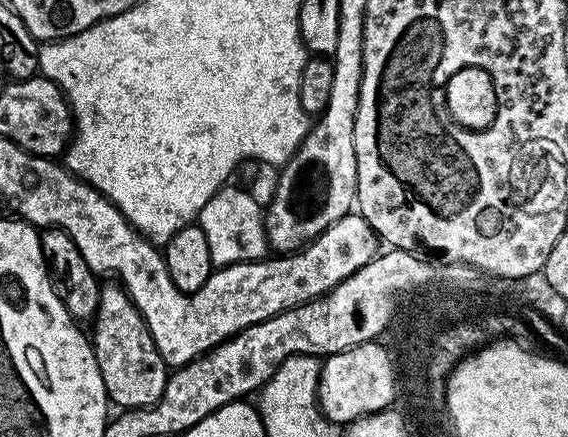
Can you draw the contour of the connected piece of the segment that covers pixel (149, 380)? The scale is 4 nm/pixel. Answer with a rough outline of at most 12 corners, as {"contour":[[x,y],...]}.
{"contour":[[123,287],[92,325],[109,400],[154,405],[170,368]]}

